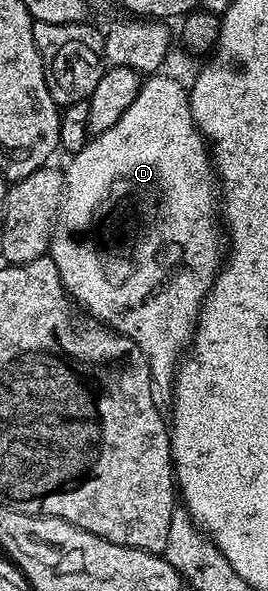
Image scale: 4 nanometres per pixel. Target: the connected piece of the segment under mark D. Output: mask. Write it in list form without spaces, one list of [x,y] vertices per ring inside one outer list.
[[[155,73],[150,77],[144,78],[139,84],[139,92],[137,93],[137,98],[133,100],[133,105],[129,105],[129,109],[125,109],[125,113],[121,113],[121,121],[117,121],[117,125],[113,125],[113,129],[105,129],[105,133],[88,138],[87,142],[83,144],[83,148],[70,156],[71,164],[65,167],[67,191],[63,194],[63,208],[59,211],[59,218],[55,224],[55,233],[51,240],[51,250],[49,252],[49,258],[55,262],[61,273],[63,288],[66,289],[67,294],[71,296],[72,300],[80,308],[87,307],[86,314],[90,318],[97,319],[101,323],[106,323],[108,327],[118,331],[120,335],[126,335],[128,339],[133,340],[139,350],[147,356],[151,370],[155,373],[165,370],[166,367],[172,366],[171,368],[174,368],[182,360],[185,352],[188,350],[191,336],[195,333],[195,325],[199,322],[199,308],[203,305],[203,298],[211,291],[211,287],[215,283],[215,278],[219,276],[220,270],[225,263],[225,239],[221,234],[221,215],[217,210],[217,203],[215,207],[215,195],[217,199],[217,172],[213,166],[213,155],[209,150],[208,140],[203,138],[202,131],[195,126],[195,118],[191,116],[191,96],[188,88],[186,86],[182,87],[177,80],[170,79],[169,76],[163,74]]]

